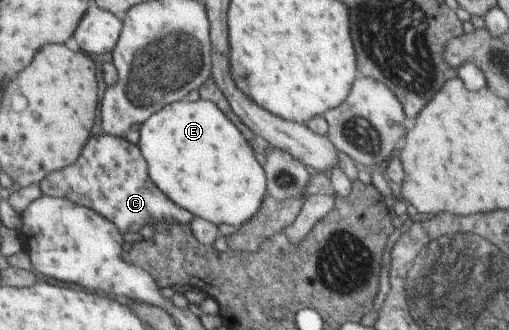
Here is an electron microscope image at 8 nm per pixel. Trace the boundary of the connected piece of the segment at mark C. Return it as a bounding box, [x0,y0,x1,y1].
[39,133,194,234]

